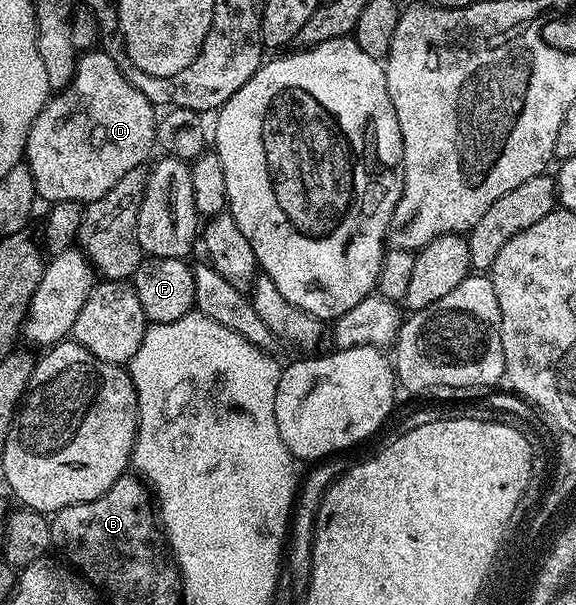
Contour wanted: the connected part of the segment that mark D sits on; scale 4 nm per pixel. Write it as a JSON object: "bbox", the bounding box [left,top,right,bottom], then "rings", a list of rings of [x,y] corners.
{"bbox":[24,51,157,203],"rings":[[[84,51],[79,54],[74,79],[62,90],[49,96],[44,110],[30,127],[24,157],[34,175],[36,192],[48,203],[58,201],[79,201],[87,203],[102,199],[114,183],[118,183],[130,171],[141,168],[144,160],[157,144],[157,110],[144,92],[118,67],[110,54],[103,51]]]}

